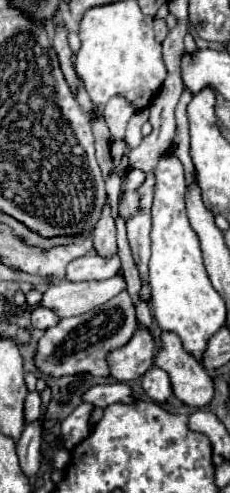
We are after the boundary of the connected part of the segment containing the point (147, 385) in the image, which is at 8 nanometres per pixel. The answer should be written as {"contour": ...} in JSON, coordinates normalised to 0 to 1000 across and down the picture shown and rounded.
{"contour":[[[665,744],[648,748],[622,769],[613,769],[613,785],[630,793],[630,801],[683,817],[709,817],[726,813],[726,805],[752,797],[743,793],[743,773],[735,773],[735,761],[691,748],[691,744]]]}

